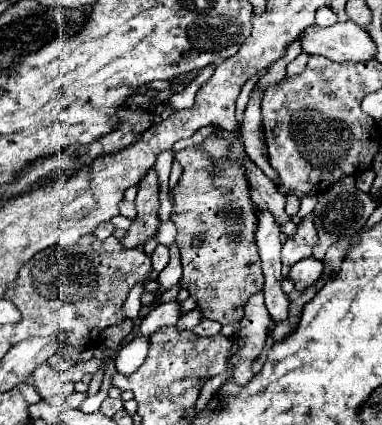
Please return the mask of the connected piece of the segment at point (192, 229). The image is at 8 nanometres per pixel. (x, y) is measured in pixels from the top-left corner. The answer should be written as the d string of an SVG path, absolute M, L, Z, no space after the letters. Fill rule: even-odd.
M209 135L197 147L187 147L183 151L177 151L175 159L183 165L183 175L179 179L179 185L173 189L175 203L171 211L171 221L177 227L177 245L181 249L181 263L183 263L183 275L179 287L189 291L203 319L211 319L221 325L227 325L243 319L245 301L249 299L249 295L261 291L263 275L261 275L257 245L253 243L253 227L257 227L257 221L253 221L253 201L249 199L249 191L245 191L245 175L241 175L241 171L237 171L233 163L225 163L223 155L225 155L225 143L221 143L217 135ZM211 163L217 163L217 167L221 167L221 175L217 175L217 179L209 175Z

